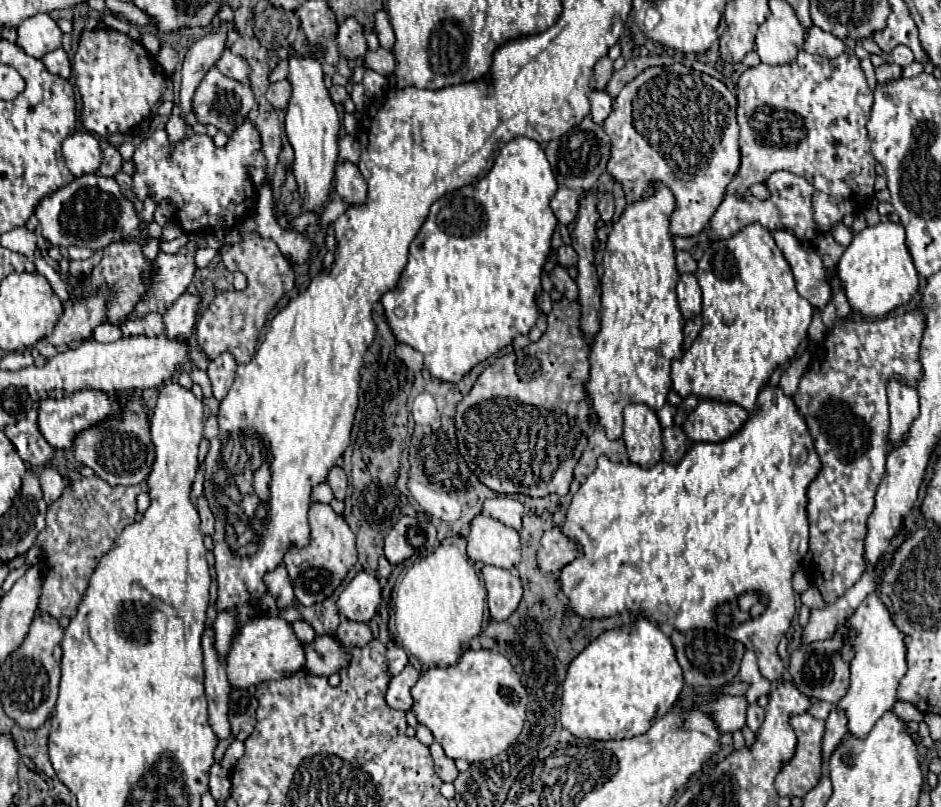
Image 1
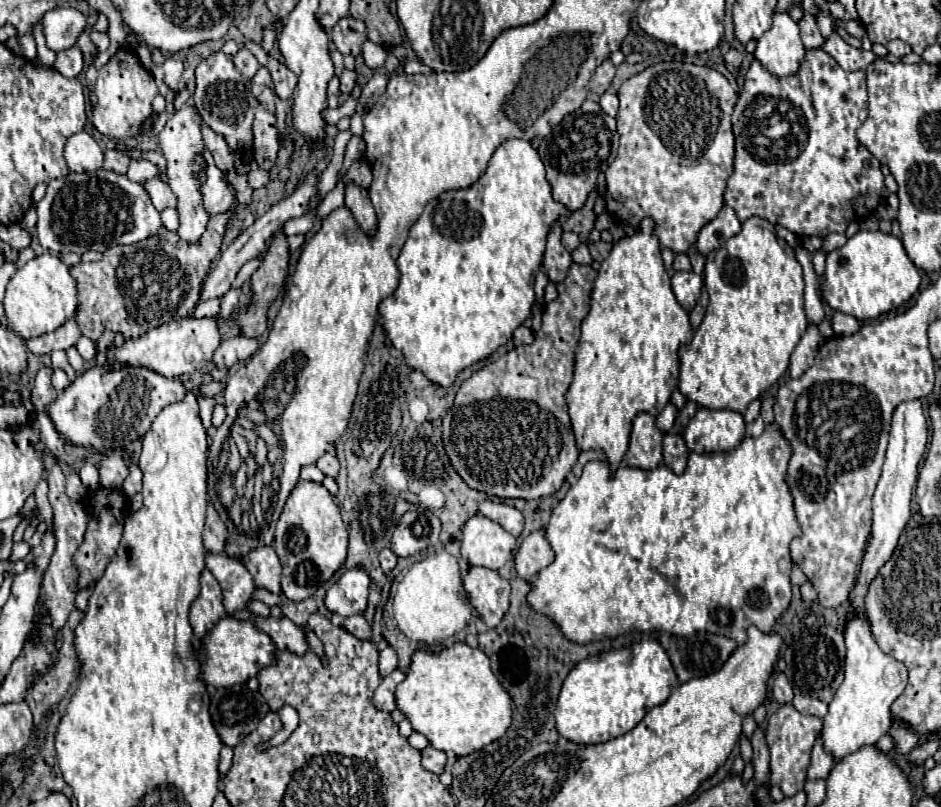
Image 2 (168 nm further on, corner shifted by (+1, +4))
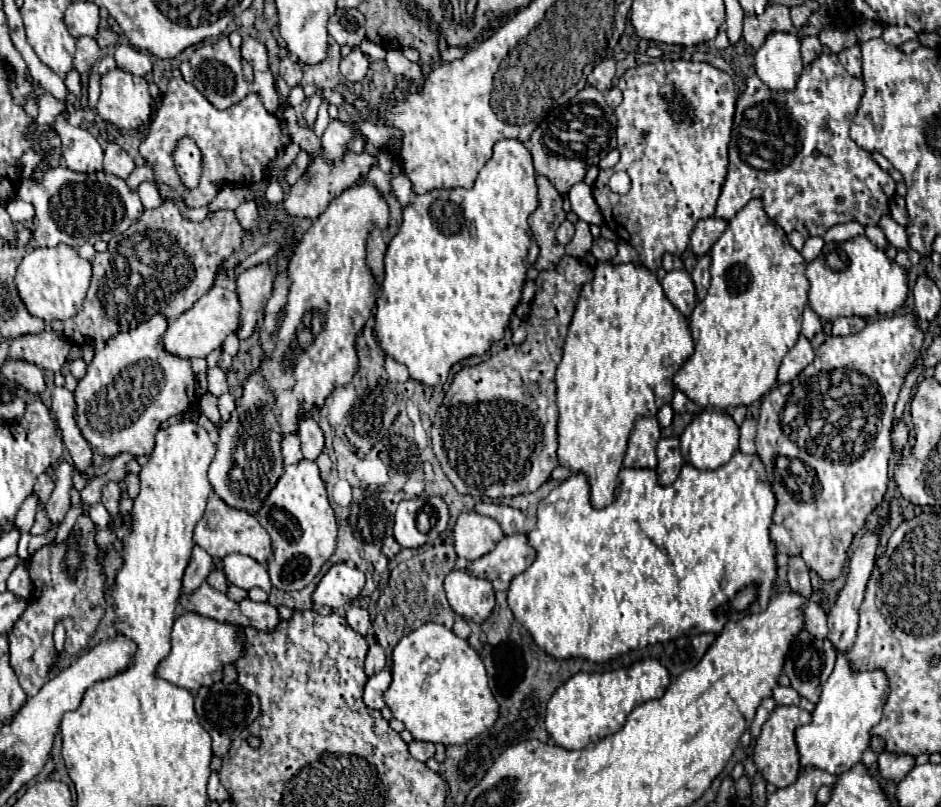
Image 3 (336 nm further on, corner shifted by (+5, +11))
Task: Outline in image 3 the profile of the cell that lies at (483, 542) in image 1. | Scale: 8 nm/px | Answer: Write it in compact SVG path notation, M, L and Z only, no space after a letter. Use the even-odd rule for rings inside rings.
M476 511L462 513L454 525L454 547L458 557L476 561L492 551L496 543L504 537L500 525Z

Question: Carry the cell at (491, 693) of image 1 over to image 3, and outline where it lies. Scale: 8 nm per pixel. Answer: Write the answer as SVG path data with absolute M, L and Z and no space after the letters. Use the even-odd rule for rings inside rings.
M424 623L420 629L400 639L392 653L392 685L384 693L384 701L392 715L406 725L416 741L430 741L442 745L464 745L472 737L488 731L498 719L498 703L490 693L486 669L480 655L468 641L456 637L450 629L438 623Z

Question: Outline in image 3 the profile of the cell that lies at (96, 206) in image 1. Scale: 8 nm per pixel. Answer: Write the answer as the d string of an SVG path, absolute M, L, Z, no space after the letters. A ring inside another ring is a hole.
M68 167L48 169L40 183L26 179L20 187L22 201L28 201L36 209L36 235L32 231L32 239L38 237L42 247L56 247L60 243L78 247L84 243L94 245L98 239L110 241L114 235L124 233L132 223L140 221L144 213L144 205L136 191L132 191L124 179L108 175L104 171L98 173L76 173Z

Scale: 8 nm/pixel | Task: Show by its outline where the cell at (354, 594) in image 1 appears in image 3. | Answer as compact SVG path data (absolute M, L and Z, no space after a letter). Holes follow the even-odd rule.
M336 563L322 577L316 591L312 593L312 601L316 605L326 605L332 611L340 611L350 605L364 587L364 573L358 567L348 563Z

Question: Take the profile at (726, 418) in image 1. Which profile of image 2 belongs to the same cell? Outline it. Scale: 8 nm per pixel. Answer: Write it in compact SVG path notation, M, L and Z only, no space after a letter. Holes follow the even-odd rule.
M700 408L684 430L690 452L712 454L734 450L744 438L744 420L734 410Z

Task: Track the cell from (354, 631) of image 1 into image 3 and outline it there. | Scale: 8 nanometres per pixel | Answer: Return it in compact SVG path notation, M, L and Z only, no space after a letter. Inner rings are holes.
M358 603L350 605L350 609L346 611L346 621L348 621L348 625L350 625L356 633L360 633L360 635L366 635L368 627L370 627L368 611L362 609Z

